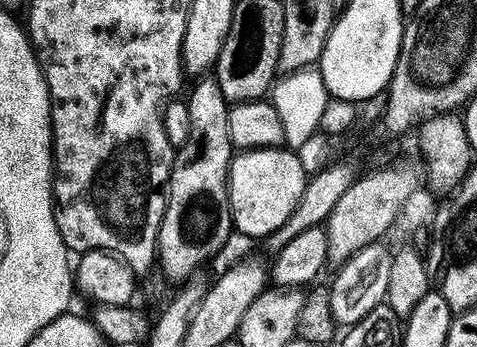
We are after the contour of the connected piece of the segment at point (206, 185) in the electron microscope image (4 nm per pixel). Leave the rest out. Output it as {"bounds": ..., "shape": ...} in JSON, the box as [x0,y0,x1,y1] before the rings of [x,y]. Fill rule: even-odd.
{"bounds":[156,77,234,285],"shape":[[[200,77],[195,80],[192,92],[186,96],[188,112],[190,113],[190,129],[192,138],[175,152],[175,166],[172,176],[168,178],[166,194],[166,209],[162,217],[160,231],[156,234],[158,248],[158,267],[165,280],[173,279],[176,285],[183,284],[201,270],[200,266],[211,257],[215,251],[224,247],[224,242],[234,235],[232,225],[232,210],[228,204],[228,167],[232,163],[234,148],[230,141],[230,133],[226,129],[226,117],[230,106],[228,100],[222,97],[222,89],[214,77]]]}

